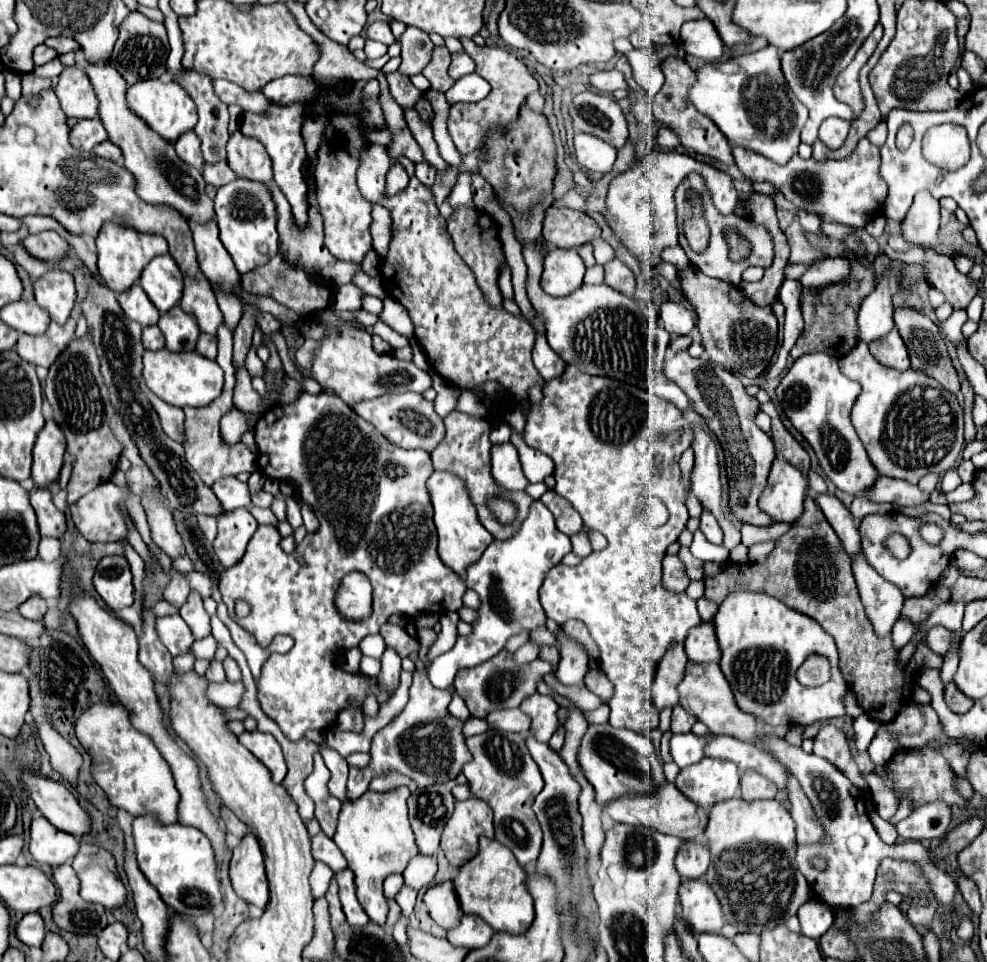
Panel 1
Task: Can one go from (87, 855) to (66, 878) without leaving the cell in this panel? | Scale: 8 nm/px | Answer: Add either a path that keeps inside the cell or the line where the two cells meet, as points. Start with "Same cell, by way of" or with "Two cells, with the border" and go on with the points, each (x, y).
Two cells, with the border (70, 862), (72, 868), (76, 871), (79, 880), (80, 896), (84, 900), (87, 900), (88, 902), (101, 904), (107, 911)

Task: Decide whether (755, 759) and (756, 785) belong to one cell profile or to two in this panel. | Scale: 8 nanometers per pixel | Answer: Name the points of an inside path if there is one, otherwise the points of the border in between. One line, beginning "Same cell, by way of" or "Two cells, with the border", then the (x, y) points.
Two cells, with the border (741, 773), (748, 770), (759, 772), (768, 780), (771, 780), (771, 783), (776, 784), (780, 794)

